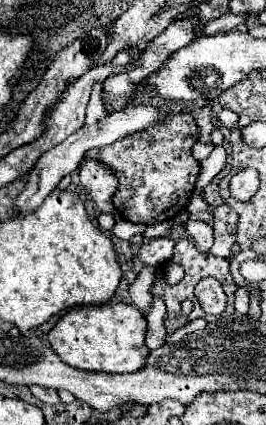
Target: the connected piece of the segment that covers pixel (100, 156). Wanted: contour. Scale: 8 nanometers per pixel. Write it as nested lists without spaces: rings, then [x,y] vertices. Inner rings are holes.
[[[187,111],[175,113],[171,121],[165,121],[163,125],[155,125],[155,129],[145,129],[143,133],[133,133],[131,137],[123,137],[111,145],[105,145],[103,149],[91,149],[85,153],[85,159],[101,161],[107,167],[111,167],[119,179],[119,187],[115,193],[115,209],[133,223],[161,223],[167,219],[177,217],[189,203],[193,191],[195,191],[195,181],[201,171],[199,161],[191,155],[191,147],[199,141],[199,129],[195,125],[195,119]]]

